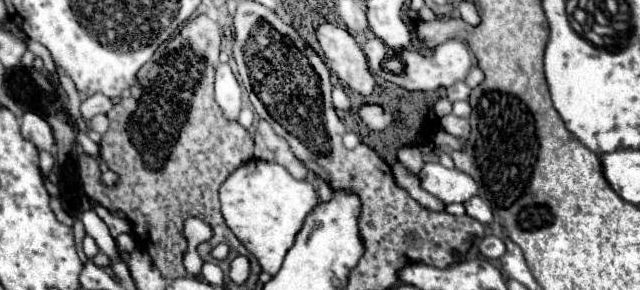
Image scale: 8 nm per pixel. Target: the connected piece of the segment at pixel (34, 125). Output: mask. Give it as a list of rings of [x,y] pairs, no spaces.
[[[26,112],[22,116],[22,136],[36,144],[38,150],[50,150],[54,144],[54,134],[50,130],[50,124],[34,112]]]

